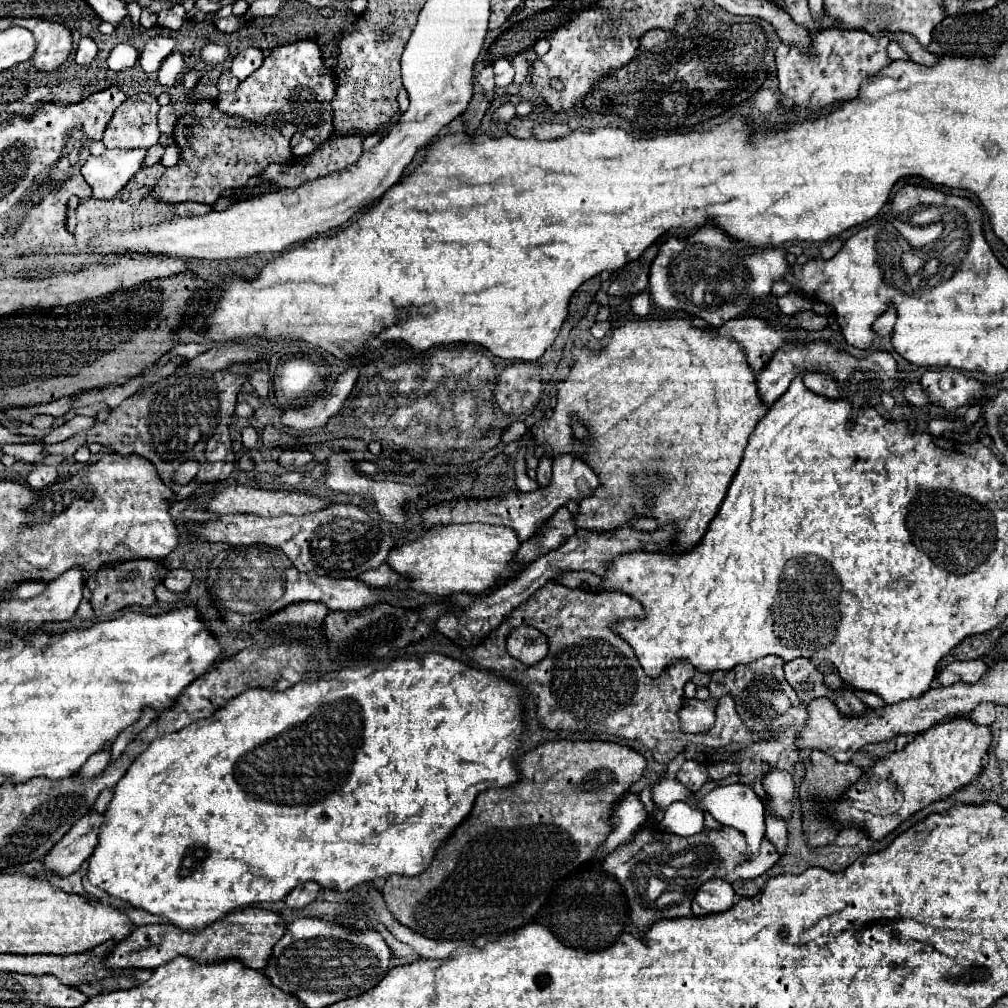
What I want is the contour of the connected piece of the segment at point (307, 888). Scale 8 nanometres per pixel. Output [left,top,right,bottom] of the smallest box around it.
[286,881,320,909]

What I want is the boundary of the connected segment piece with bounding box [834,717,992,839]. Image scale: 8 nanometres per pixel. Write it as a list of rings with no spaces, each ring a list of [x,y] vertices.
[[[966,717],[942,721],[916,735],[902,751],[878,759],[856,787],[848,789],[842,801],[834,805],[834,821],[844,827],[860,825],[872,839],[882,839],[916,811],[968,785],[982,771],[982,757],[986,757],[990,743],[988,725],[978,725]]]

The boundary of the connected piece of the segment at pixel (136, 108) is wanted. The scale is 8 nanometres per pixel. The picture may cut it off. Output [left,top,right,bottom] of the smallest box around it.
[104,93,160,149]

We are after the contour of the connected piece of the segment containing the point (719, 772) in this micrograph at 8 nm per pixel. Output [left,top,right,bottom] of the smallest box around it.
[708,761,734,781]

